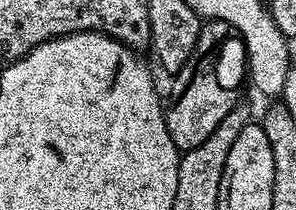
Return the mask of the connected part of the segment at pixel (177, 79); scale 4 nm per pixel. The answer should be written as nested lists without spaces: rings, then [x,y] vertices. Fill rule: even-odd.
[[[206,21],[199,32],[199,40],[195,44],[195,52],[183,64],[183,68],[177,71],[172,79],[173,91],[167,94],[167,105],[165,106],[165,123],[167,132],[171,132],[171,140],[175,140],[177,149],[184,152],[203,144],[215,128],[219,128],[219,120],[231,112],[242,101],[241,85],[247,82],[247,55],[245,53],[245,42],[239,36],[239,32],[231,24],[226,22]]]

